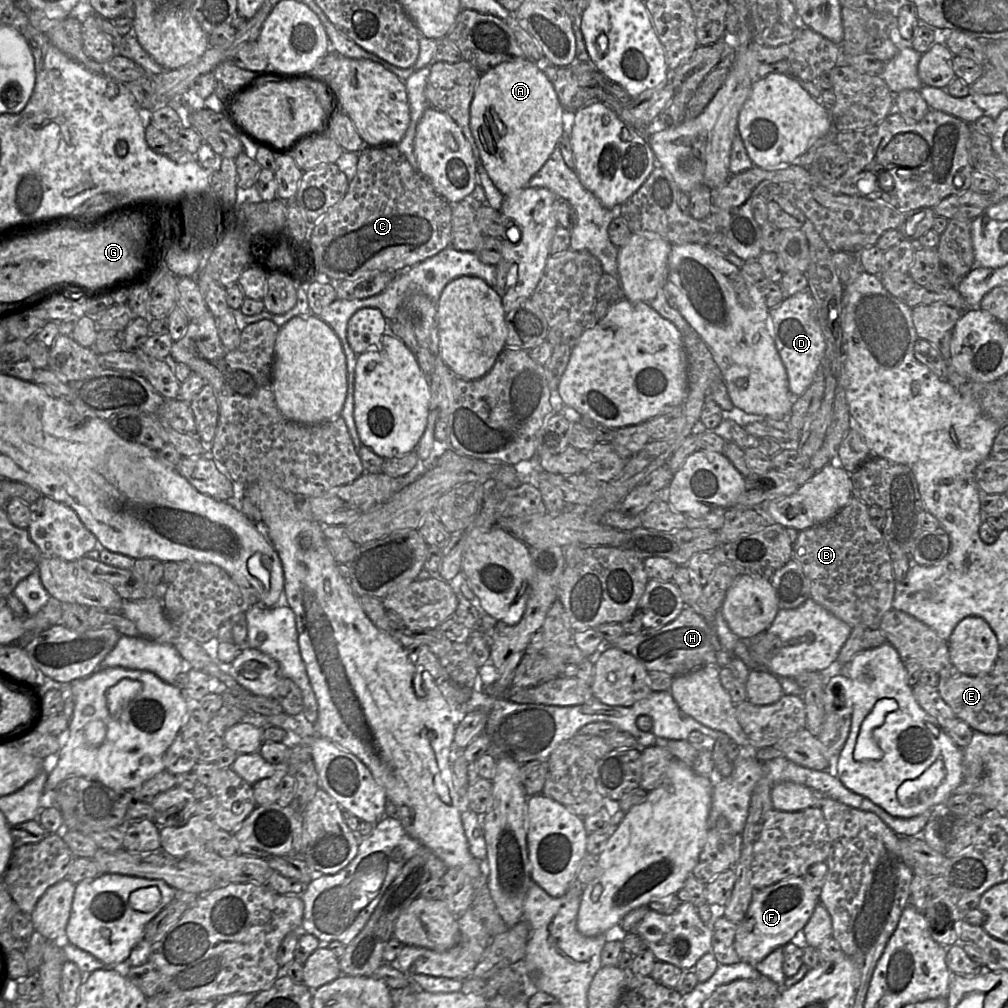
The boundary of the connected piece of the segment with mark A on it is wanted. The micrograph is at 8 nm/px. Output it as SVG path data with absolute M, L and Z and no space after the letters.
M531 59L503 62L480 75L470 105L470 128L481 162L504 196L525 187L548 160L563 134L563 112L552 83Z

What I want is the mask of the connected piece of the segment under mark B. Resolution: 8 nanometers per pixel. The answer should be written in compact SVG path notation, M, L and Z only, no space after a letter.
M851 497L848 504L827 522L800 531L793 545L792 559L801 566L809 582L810 598L816 603L852 628L860 625L879 629L883 616L892 609L896 582L890 550L882 531L871 523L868 508L861 500Z

